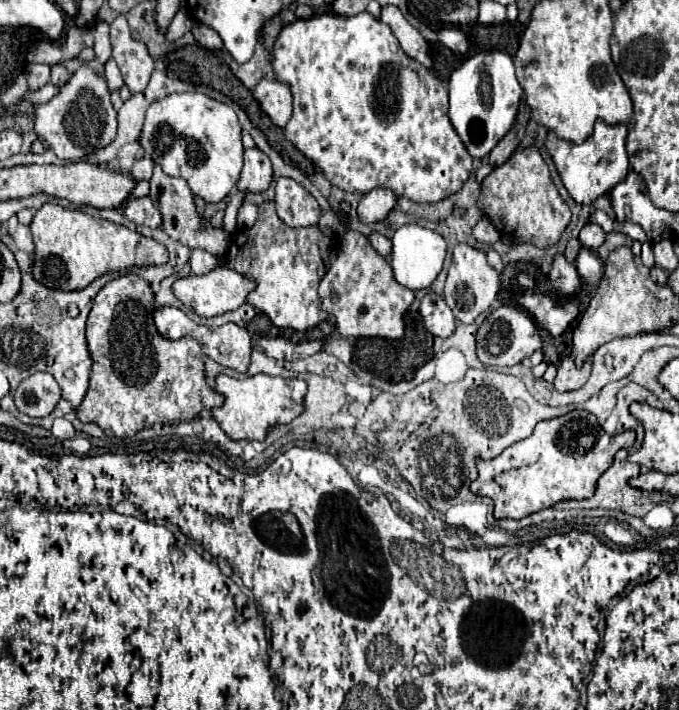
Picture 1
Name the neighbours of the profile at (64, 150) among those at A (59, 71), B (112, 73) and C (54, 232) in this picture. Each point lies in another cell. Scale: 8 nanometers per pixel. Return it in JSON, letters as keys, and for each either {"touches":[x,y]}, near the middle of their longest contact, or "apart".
{"A":{"touches":[65,83]},"B":{"touches":[106,82]},"C":"apart"}

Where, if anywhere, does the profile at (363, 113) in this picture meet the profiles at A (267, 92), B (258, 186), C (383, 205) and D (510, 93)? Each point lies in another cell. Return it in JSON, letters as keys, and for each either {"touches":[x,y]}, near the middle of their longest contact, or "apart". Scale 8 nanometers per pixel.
{"A":{"touches":[291,96]},"B":"apart","C":{"touches":[385,188]},"D":{"touches":[452,125]}}

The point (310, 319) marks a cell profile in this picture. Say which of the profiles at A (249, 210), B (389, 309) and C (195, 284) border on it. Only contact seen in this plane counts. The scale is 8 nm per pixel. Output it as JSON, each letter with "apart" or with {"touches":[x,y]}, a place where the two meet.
{"A":{"touches":[254,222]},"B":{"touches":[319,295]},"C":{"touches":[242,275]}}

